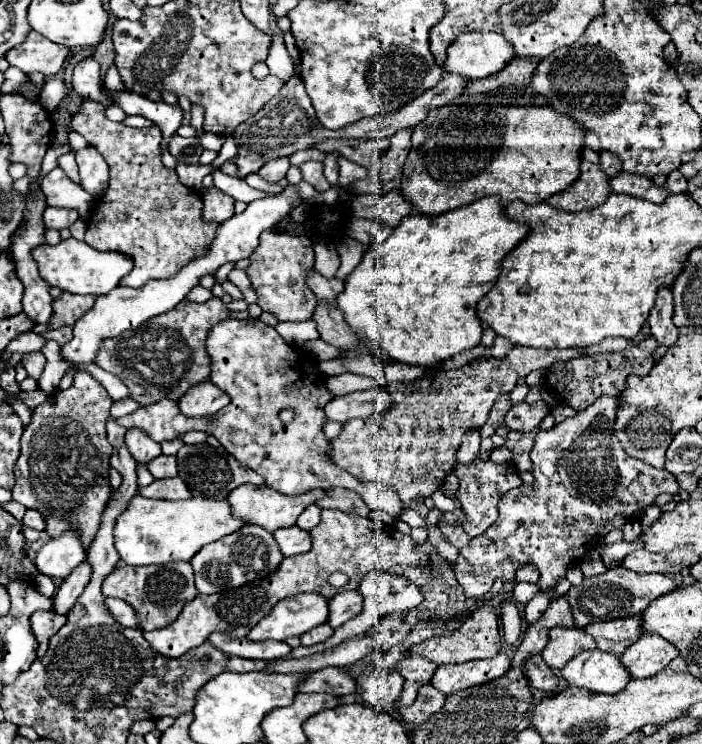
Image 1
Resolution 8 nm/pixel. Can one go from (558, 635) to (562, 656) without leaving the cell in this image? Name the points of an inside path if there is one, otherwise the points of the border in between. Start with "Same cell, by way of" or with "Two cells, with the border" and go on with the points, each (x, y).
Same cell, by way of (561, 645)

